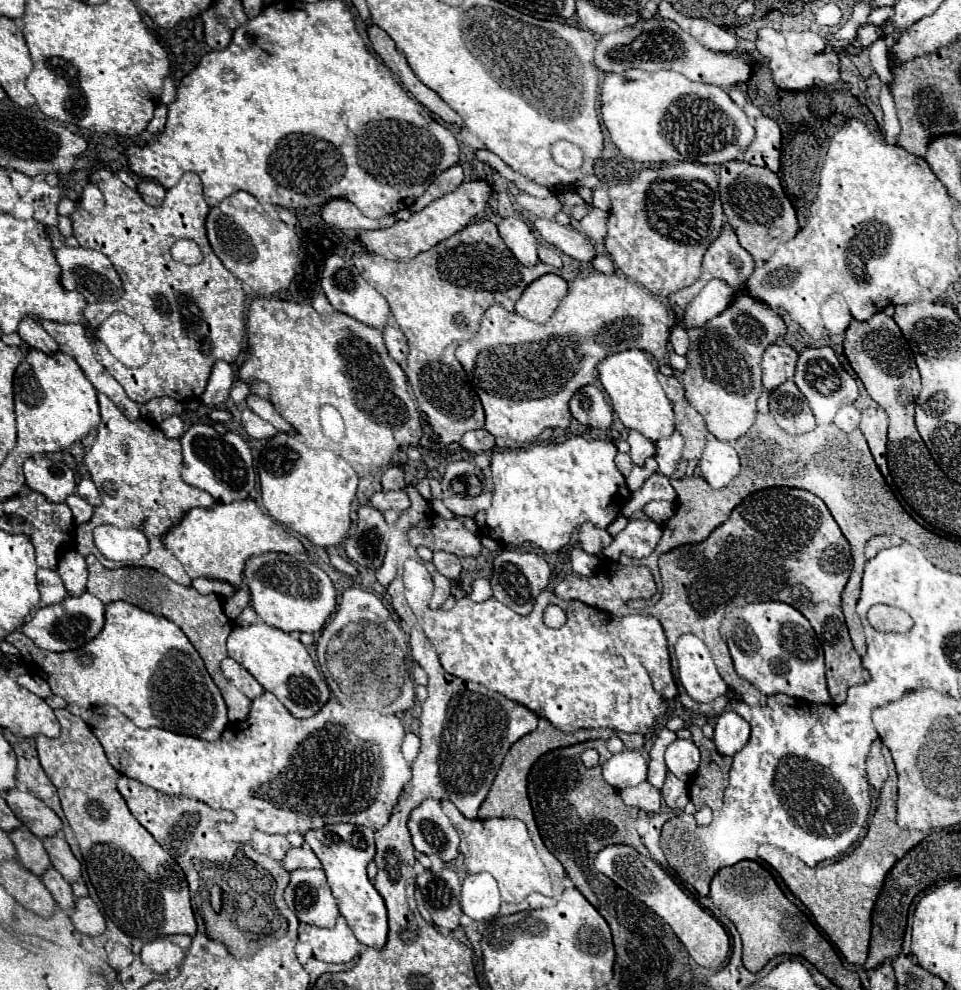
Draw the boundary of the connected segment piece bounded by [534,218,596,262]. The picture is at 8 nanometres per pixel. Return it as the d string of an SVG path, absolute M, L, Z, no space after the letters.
M536 218L534 220L534 230L552 246L556 246L558 250L562 250L566 256L576 258L580 262L590 262L596 252L594 252L594 244L588 236L584 236L582 232L574 230L572 226L560 226L554 220L544 220L544 218Z

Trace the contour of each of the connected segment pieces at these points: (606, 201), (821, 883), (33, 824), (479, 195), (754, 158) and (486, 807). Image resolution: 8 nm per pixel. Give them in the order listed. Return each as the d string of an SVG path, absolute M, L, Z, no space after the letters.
M594 188L594 192L592 192L592 206L600 208L600 210L606 210L606 212L610 210L610 198L608 198L604 188Z
M883 746L882 753L889 767L888 780L880 790L880 804L868 826L868 834L852 854L828 866L818 864L814 868L808 868L798 858L788 856L778 848L772 848L768 844L758 848L758 856L782 876L790 892L798 900L802 900L802 904L814 916L816 924L828 934L828 938L836 944L836 948L842 952L842 956L850 964L866 962L868 942L870 942L870 914L886 874L908 850L912 850L918 842L922 842L928 836L928 832L920 832L920 830L910 832L910 830L898 828L896 824L897 773L888 748Z
M8 790L4 796L10 810L16 814L16 818L38 838L54 836L58 830L62 830L60 818L54 814L52 808L46 808L38 796L30 792L20 790Z
M468 180L462 182L454 192L434 200L432 204L428 204L424 210L416 212L410 216L410 220L406 222L396 222L390 228L384 230L370 230L370 232L362 232L360 234L360 244L374 254L380 254L388 260L412 260L414 256L418 256L420 252L430 250L434 244L454 236L456 232L460 232L462 228L466 228L470 224L470 220L484 212L488 200L490 200L492 188L486 180Z
M760 116L756 118L754 128L756 128L756 140L746 148L744 162L778 172L780 148L782 148L782 134L780 134L778 124L772 118Z
M540 720L538 728L534 732L530 732L530 736L524 736L522 740L518 740L518 744L514 744L514 748L510 748L510 752L506 754L506 760L502 762L498 774L496 774L496 780L486 796L486 800L482 802L480 810L478 810L478 818L480 820L486 820L486 818L494 818L494 816L510 816L510 818L518 818L522 820L526 826L528 826L528 832L530 832L530 838L534 840L534 846L536 850L540 852L540 858L544 860L552 880L554 880L554 886L560 888L562 886L562 880L564 880L564 868L562 864L548 852L548 848L544 846L542 838L540 838L540 832L536 828L536 822L534 822L534 814L532 814L532 808L530 808L530 800L528 800L528 772L532 768L532 764L546 752L550 750L556 750L556 748L564 748L564 746L572 746L572 744L578 744L578 742L586 742L586 740L594 740L594 738L602 738L602 740L608 740L610 736L614 736L618 732L610 732L608 728L600 728L600 730L576 730L572 734L566 734L566 732L558 732L558 728L554 728L548 720Z

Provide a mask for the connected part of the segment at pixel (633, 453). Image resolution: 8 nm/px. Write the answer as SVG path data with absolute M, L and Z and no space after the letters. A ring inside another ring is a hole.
M628 430L628 444L630 444L630 458L638 466L642 466L646 458L656 454L656 446L636 430Z

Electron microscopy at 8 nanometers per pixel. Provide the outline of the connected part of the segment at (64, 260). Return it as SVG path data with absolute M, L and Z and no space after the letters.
M62 246L60 250L56 250L56 260L62 268L62 284L66 286L66 290L78 290L84 294L86 302L114 302L124 294L122 288L122 280L116 274L112 262L98 250L88 250L82 246L70 248L70 246Z

